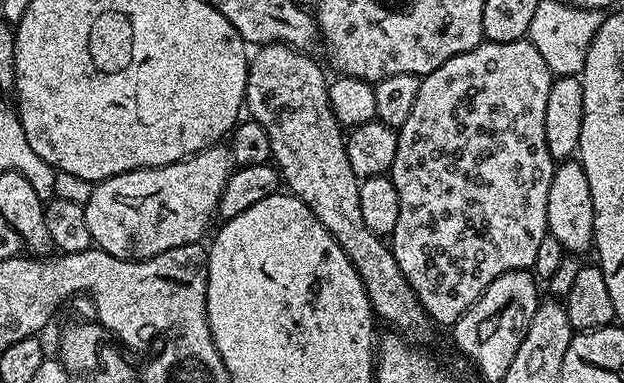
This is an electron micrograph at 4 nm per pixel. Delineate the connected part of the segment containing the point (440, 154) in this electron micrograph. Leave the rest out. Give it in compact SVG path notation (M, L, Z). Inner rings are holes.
M523 38L513 42L481 41L470 52L462 52L446 64L434 68L434 72L423 75L418 88L418 100L414 104L406 124L398 127L396 139L398 152L394 156L394 164L390 177L394 188L398 188L398 224L394 224L394 232L390 235L390 245L394 252L394 260L398 260L398 268L402 268L402 276L410 280L410 288L418 296L422 308L426 308L433 323L440 322L445 328L456 325L463 314L482 296L482 292L498 276L511 270L532 270L534 256L542 245L542 240L549 237L546 204L550 196L552 174L557 163L550 156L550 148L546 148L546 99L550 97L550 88L554 81L552 69L542 60L538 48Z

